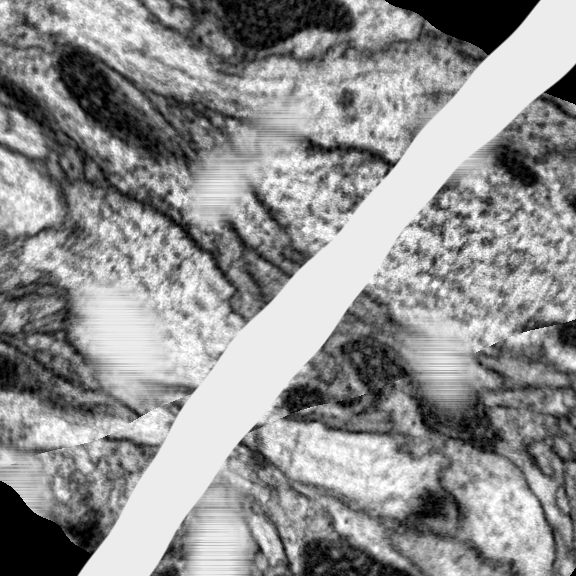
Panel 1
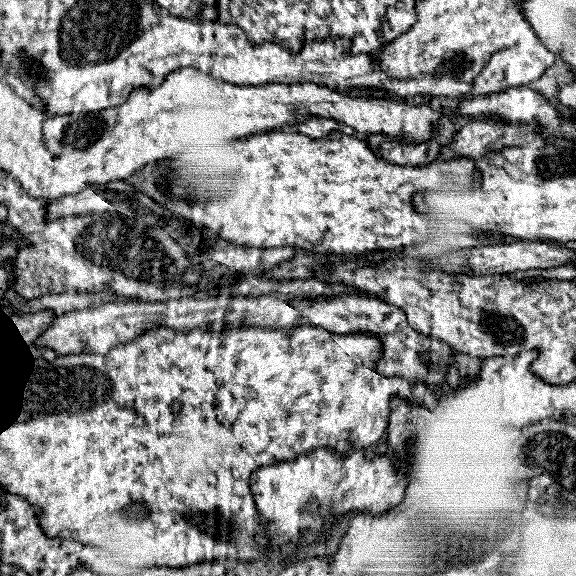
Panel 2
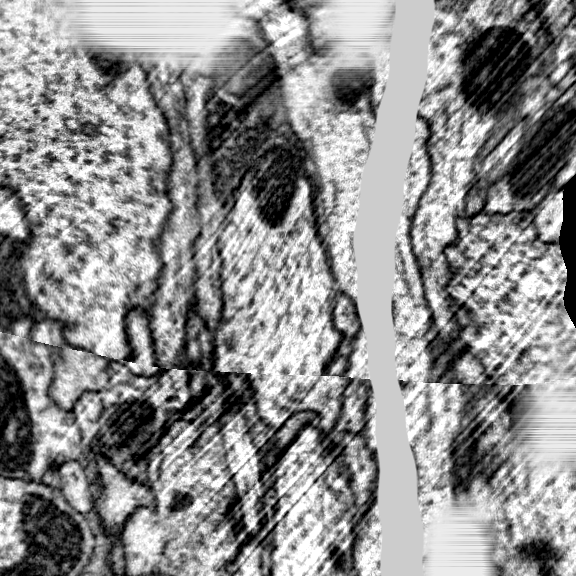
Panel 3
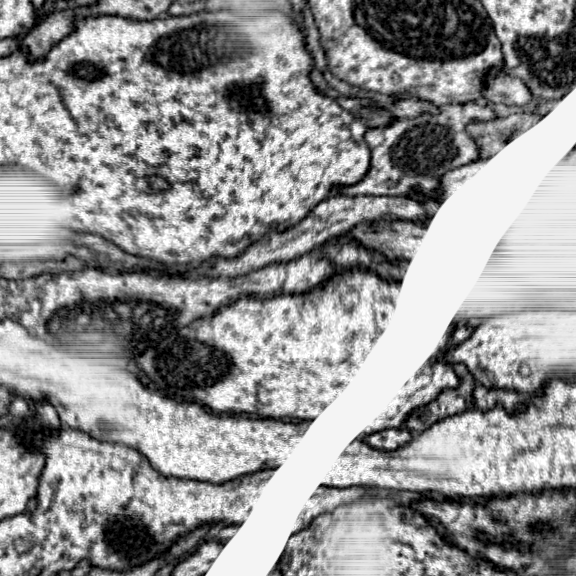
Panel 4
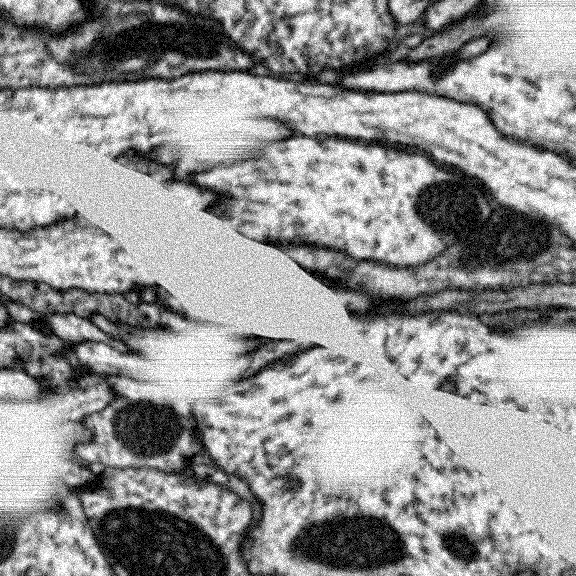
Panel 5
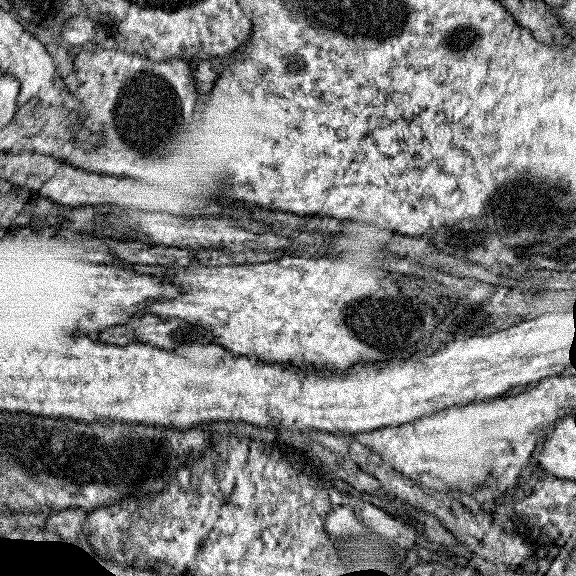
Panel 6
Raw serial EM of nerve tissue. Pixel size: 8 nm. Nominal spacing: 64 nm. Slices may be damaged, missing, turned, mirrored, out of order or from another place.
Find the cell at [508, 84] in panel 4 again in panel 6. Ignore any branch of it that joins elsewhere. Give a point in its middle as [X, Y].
[76, 31]

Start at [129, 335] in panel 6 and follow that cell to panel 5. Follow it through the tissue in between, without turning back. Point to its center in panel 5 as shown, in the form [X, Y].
[166, 154]

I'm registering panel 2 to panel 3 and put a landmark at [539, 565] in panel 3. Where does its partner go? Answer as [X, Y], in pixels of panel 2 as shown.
[559, 11]

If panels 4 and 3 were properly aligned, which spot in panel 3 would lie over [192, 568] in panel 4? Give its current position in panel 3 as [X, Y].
[516, 136]

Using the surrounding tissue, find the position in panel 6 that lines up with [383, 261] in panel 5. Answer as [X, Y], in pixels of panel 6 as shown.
[316, 258]

